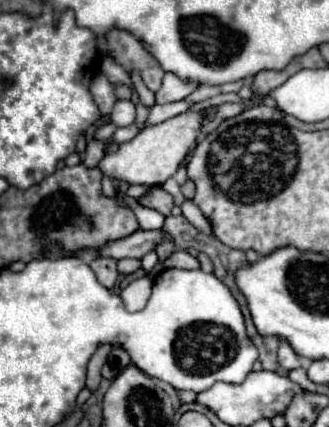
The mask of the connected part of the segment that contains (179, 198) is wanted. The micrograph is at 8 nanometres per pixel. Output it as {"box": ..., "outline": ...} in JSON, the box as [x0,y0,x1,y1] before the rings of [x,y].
{"box":[162,178,186,206],"outline":[[[168,178],[168,180],[162,184],[162,188],[164,188],[172,198],[174,198],[174,204],[176,204],[176,206],[182,206],[182,202],[184,202],[186,198],[182,196],[180,186],[176,184],[176,180],[174,180],[174,178]]]}

